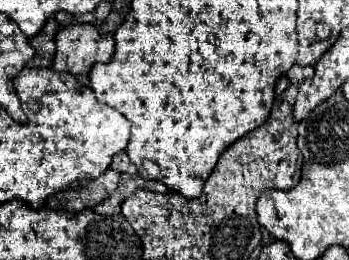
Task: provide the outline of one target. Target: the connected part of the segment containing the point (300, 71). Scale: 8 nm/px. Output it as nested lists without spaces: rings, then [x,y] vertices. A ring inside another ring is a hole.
[[[293,65],[293,67],[289,69],[289,73],[287,73],[287,79],[289,79],[293,85],[297,85],[299,81],[303,81],[303,79],[307,79],[307,77],[311,77],[311,75],[313,75],[313,67]]]

